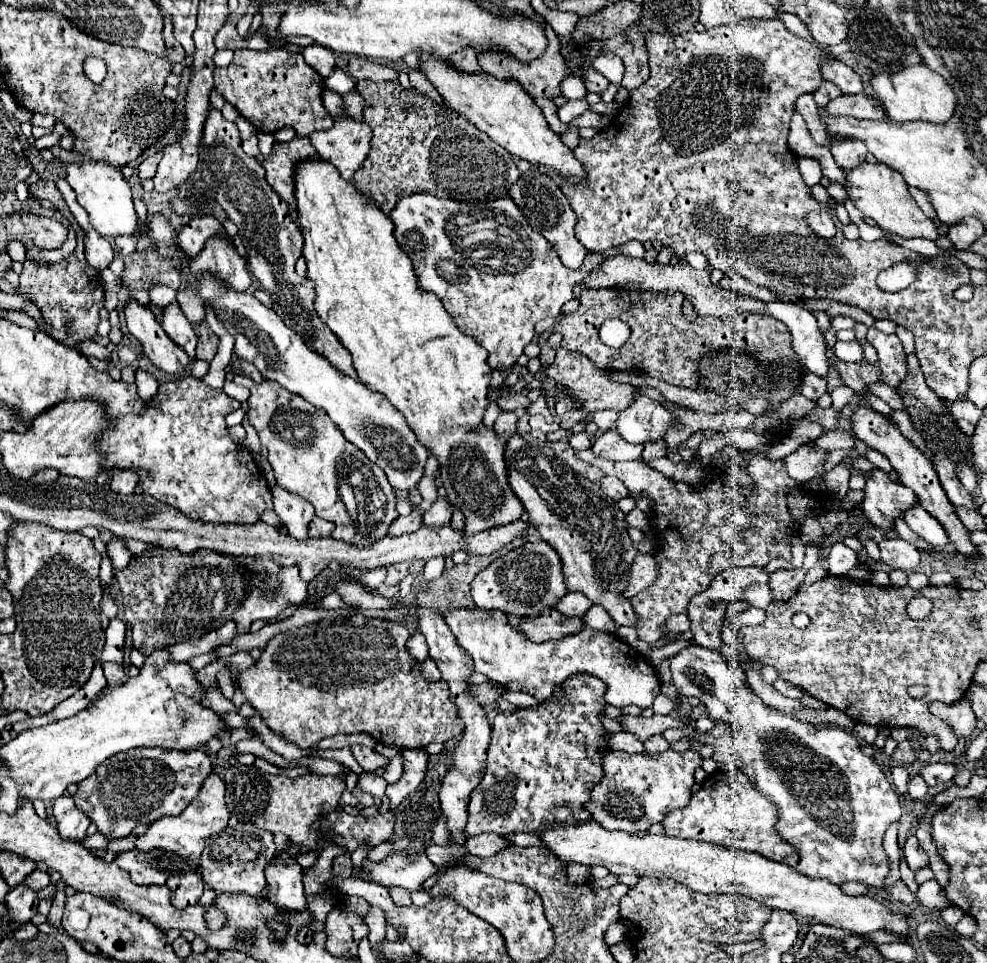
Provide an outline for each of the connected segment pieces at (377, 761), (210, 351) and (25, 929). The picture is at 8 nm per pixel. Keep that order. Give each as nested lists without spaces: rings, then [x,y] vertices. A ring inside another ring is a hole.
[[[353,746],[351,748],[357,764],[363,768],[363,770],[377,770],[385,764],[389,764],[389,760],[381,754],[377,754],[375,750],[369,750],[369,748],[363,748],[363,746]]]
[[[197,326],[195,328],[197,336],[199,336],[199,342],[197,342],[197,358],[199,360],[205,360],[205,362],[211,362],[215,352],[217,352],[217,336],[205,326]]]
[[[25,922],[25,924],[19,924],[19,928],[17,928],[17,932],[13,932],[13,936],[17,940],[29,940],[29,938],[37,936],[37,928],[31,922]]]

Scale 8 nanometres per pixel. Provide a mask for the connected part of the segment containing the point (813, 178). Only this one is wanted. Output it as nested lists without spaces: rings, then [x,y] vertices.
[[[799,158],[799,172],[807,186],[815,186],[821,180],[821,164],[815,158]]]

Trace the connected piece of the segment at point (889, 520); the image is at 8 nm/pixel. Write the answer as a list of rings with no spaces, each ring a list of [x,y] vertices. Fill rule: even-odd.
[[[873,468],[865,482],[865,498],[861,510],[869,522],[879,528],[893,528],[893,518],[903,516],[903,512],[915,504],[917,496],[907,486],[893,482],[887,472]]]

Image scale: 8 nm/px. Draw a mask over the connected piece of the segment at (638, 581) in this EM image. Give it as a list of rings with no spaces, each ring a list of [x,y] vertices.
[[[639,554],[633,560],[633,570],[629,578],[629,586],[625,590],[625,598],[633,598],[635,594],[649,588],[659,574],[659,566],[655,566],[655,558],[651,554]]]

